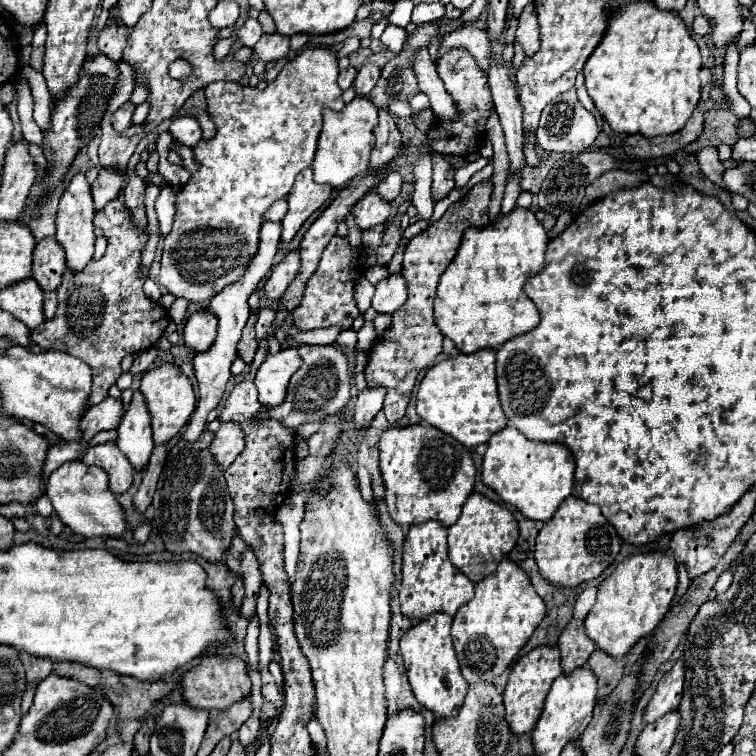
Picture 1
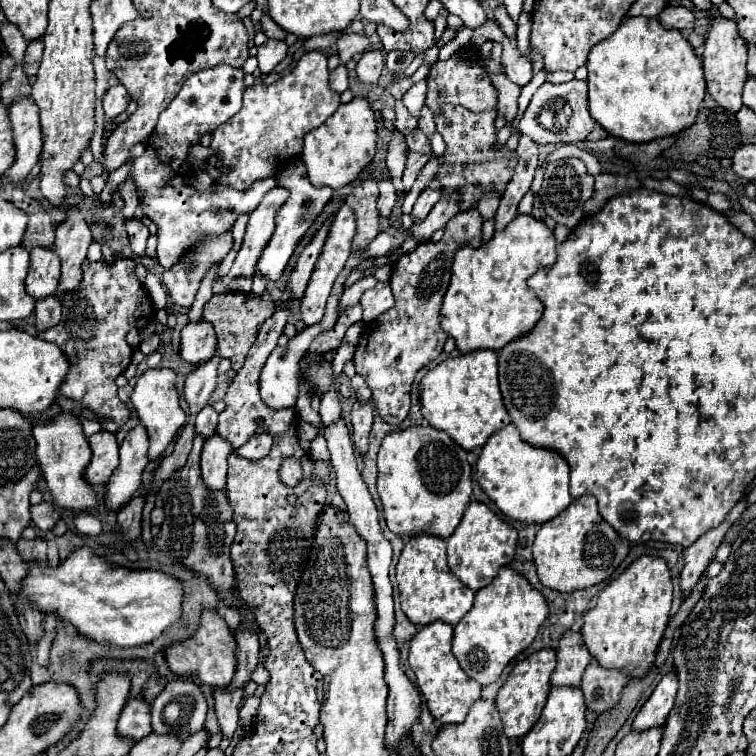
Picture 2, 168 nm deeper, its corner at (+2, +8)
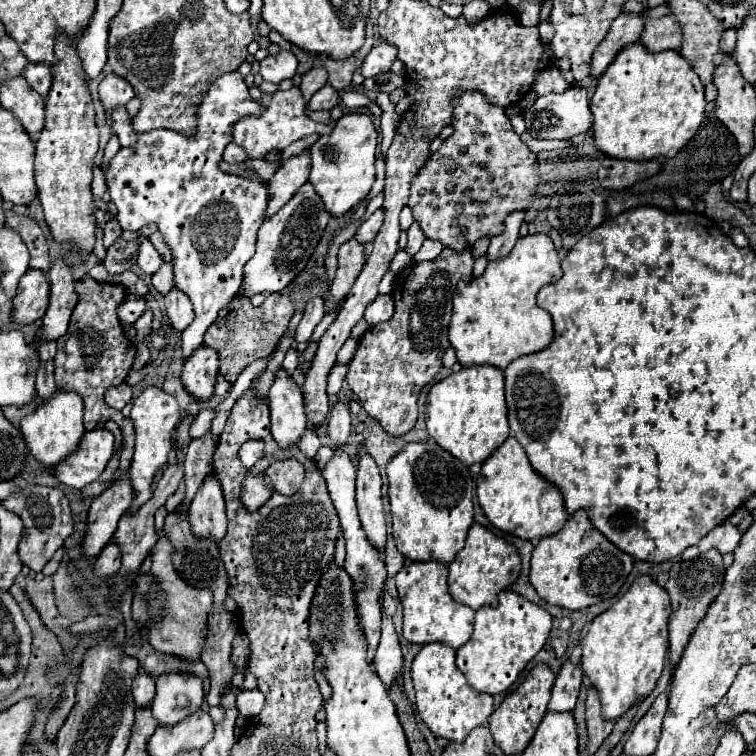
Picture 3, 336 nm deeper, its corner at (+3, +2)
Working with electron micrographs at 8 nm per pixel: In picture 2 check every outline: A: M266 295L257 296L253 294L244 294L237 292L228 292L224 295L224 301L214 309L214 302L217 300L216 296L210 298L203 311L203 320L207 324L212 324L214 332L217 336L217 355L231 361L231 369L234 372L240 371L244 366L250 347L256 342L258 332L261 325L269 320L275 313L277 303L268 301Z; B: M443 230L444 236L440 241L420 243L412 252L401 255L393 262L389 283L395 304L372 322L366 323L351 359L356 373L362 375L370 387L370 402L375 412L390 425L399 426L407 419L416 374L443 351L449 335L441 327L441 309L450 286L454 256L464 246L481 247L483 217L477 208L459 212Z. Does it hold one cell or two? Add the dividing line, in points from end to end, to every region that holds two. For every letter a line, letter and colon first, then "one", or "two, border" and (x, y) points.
A: one
B: one

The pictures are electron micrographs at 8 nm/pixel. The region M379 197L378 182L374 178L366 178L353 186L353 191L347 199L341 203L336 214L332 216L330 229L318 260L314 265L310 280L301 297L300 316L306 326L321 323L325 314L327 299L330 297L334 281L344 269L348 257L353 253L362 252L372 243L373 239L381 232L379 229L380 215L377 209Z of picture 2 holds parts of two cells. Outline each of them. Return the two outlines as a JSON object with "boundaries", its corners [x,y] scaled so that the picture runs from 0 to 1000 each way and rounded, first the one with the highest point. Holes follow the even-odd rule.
{"boundaries":[[[[488,234],[467,246],[466,257],[454,267],[466,276],[471,287],[471,308],[464,320],[464,336],[485,329],[504,307],[500,300],[503,292],[499,276],[500,261],[500,241]]],[[[451,269],[450,271],[444,283],[439,286],[440,292],[438,292],[426,333],[423,333],[421,339],[407,377],[398,393],[397,418],[398,425],[401,425],[405,431],[425,427],[442,372],[444,372],[444,366],[450,364],[450,358],[455,356],[456,348],[464,337],[464,320],[471,308],[471,287],[460,271],[456,271],[456,269]]]]}

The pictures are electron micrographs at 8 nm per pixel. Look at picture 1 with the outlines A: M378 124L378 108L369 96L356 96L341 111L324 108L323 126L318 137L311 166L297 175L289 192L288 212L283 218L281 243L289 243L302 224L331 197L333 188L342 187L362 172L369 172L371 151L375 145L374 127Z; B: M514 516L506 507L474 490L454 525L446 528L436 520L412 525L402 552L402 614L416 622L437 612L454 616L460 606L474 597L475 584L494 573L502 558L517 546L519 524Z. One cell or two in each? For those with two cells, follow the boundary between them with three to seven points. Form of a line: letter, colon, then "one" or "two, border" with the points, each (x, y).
A: two, border (311, 166), (313, 178), (317, 182), (328, 184), (332, 188)
B: two, border (447, 528), (446, 548), (448, 560), (474, 584)

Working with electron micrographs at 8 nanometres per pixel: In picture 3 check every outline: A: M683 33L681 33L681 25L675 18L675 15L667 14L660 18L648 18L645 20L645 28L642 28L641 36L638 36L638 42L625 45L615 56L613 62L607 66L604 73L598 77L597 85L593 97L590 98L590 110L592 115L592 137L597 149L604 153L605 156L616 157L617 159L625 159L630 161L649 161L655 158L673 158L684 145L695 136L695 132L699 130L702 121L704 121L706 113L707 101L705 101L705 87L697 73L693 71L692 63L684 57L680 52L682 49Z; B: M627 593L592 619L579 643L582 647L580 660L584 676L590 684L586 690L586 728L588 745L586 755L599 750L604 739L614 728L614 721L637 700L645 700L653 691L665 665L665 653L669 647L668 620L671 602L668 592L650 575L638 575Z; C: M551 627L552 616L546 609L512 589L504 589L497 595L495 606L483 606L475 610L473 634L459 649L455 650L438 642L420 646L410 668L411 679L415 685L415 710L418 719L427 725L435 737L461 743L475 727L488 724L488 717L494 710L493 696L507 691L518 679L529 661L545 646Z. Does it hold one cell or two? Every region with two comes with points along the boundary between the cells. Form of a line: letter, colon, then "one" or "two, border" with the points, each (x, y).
A: two, border (637, 42), (640, 42), (653, 53), (665, 49), (679, 50)
B: two, border (590, 684), (597, 689), (602, 706), (601, 714), (613, 721)
C: two, border (456, 650), (455, 663), (464, 679), (476, 690), (488, 692), (492, 696)

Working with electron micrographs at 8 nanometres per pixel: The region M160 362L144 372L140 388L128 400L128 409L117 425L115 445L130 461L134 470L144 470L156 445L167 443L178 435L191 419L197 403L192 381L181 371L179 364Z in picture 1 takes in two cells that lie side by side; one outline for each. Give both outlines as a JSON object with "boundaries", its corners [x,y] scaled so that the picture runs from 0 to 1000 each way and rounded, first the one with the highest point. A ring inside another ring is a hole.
{"boundaries":[[[[228,476],[222,478],[225,480],[214,480],[214,483],[209,479],[197,491],[190,492],[184,511],[198,544],[205,590],[221,586],[235,575],[245,562],[247,563],[261,533],[254,504],[239,491],[237,481],[231,481]]],[[[185,513],[169,529],[169,541],[155,562],[153,573],[155,594],[172,610],[177,622],[190,622],[205,589],[198,544]]]]}

